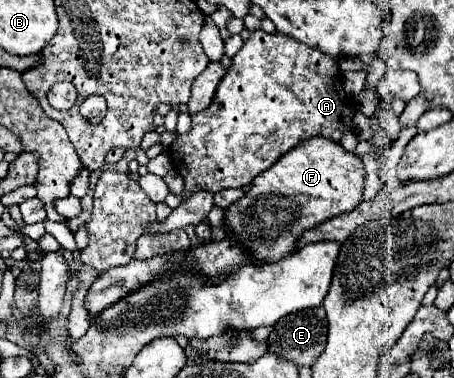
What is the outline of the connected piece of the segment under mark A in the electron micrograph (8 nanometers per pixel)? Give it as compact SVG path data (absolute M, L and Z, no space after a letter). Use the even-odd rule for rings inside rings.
M263 30L253 32L251 38L245 40L243 48L233 56L233 66L221 80L211 106L193 114L193 128L187 134L181 134L169 146L169 158L185 182L183 196L187 198L199 190L209 190L215 194L225 188L245 188L255 176L271 168L283 154L313 136L325 136L339 142L343 132L355 128L355 106L355 98L347 96L343 90L341 72L335 58L311 46L303 46L291 36L267 34Z

